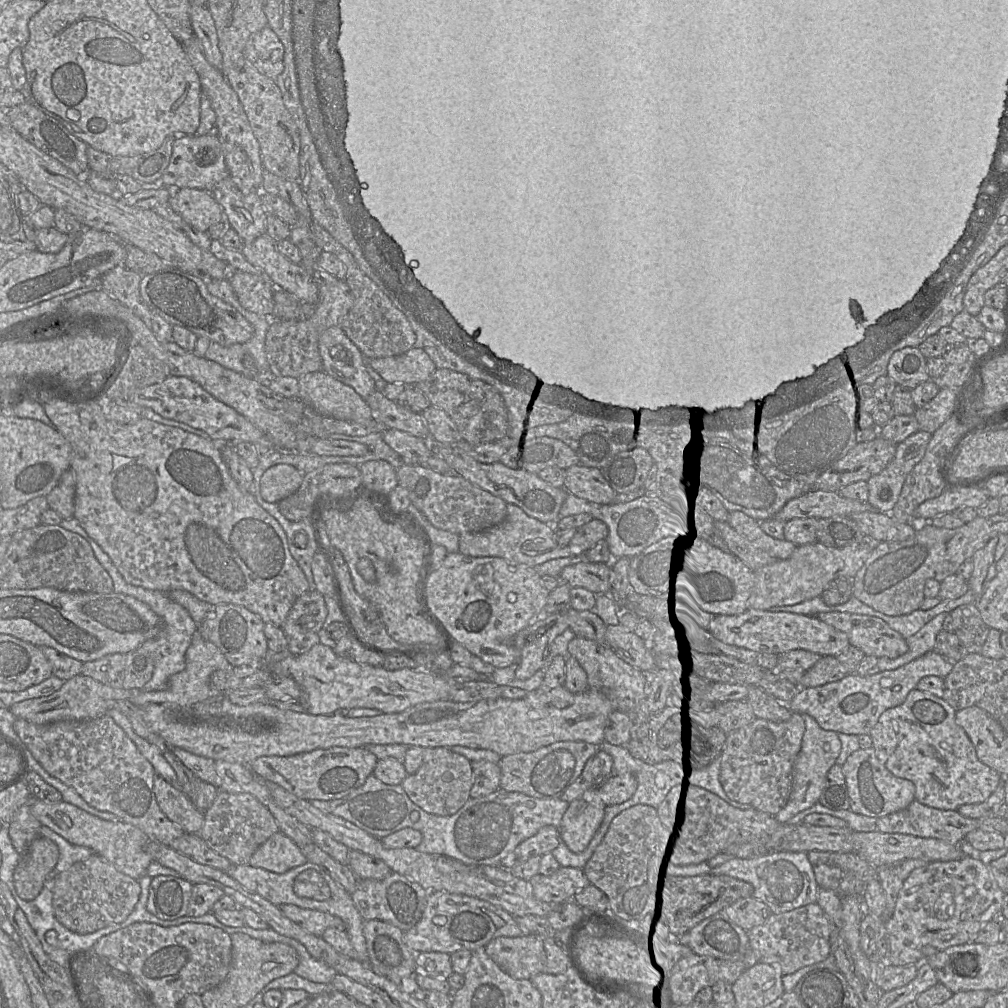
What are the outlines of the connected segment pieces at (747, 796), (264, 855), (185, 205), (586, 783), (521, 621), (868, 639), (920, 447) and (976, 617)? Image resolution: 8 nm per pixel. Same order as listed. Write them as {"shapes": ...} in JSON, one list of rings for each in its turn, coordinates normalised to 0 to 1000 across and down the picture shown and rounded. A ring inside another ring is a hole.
{"shapes":[[[[786,706],[780,715],[767,716],[750,711],[723,727],[714,750],[713,770],[722,793],[770,810],[780,799],[786,785],[787,758],[796,741],[798,723],[796,709]]],[[[276,825],[264,833],[249,849],[246,858],[280,867],[306,855],[298,840]]],[[[171,188],[167,198],[170,206],[181,217],[199,230],[222,218],[222,208],[209,190],[198,188]]],[[[598,744],[593,745],[582,755],[576,769],[563,781],[556,793],[565,798],[582,784],[597,779],[607,769],[607,763],[607,751]]],[[[456,548],[444,549],[429,566],[422,587],[427,605],[440,619],[451,636],[491,663],[501,663],[514,657],[516,648],[509,639],[509,633],[535,612],[539,612],[546,590],[538,578],[538,572],[529,563],[506,559],[496,553],[468,553]]],[[[830,606],[813,607],[810,612],[828,624],[837,627],[843,639],[852,643],[858,650],[887,654],[901,646],[899,634],[870,612]]],[[[912,427],[890,440],[886,456],[860,477],[860,499],[865,506],[873,509],[885,507],[899,473],[917,453],[924,432]]],[[[967,598],[953,600],[941,609],[945,615],[946,628],[960,648],[972,649],[982,622],[976,618]]]]}

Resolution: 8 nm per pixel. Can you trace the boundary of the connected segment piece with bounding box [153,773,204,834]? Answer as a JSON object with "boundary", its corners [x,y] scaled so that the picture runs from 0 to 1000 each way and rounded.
{"boundary":[[[155,767],[152,784],[158,802],[168,813],[184,827],[197,827],[202,806],[196,804],[177,780],[170,779]]]}

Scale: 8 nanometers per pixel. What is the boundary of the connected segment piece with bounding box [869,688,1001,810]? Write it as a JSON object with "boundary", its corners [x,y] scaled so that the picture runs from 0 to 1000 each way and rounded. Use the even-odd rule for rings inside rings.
{"boundary":[[[910,683],[898,695],[878,704],[864,723],[862,730],[872,755],[888,770],[903,774],[908,780],[908,794],[934,804],[949,804],[956,798],[976,796],[987,785],[993,769],[974,757],[958,726],[947,715],[946,704],[937,693]]]}

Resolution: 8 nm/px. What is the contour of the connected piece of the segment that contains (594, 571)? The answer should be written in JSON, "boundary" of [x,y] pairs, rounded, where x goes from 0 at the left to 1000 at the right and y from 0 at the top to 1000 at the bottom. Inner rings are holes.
{"boundary":[[[577,556],[562,563],[554,574],[567,583],[579,583],[590,590],[604,590],[607,569],[606,560]]]}

